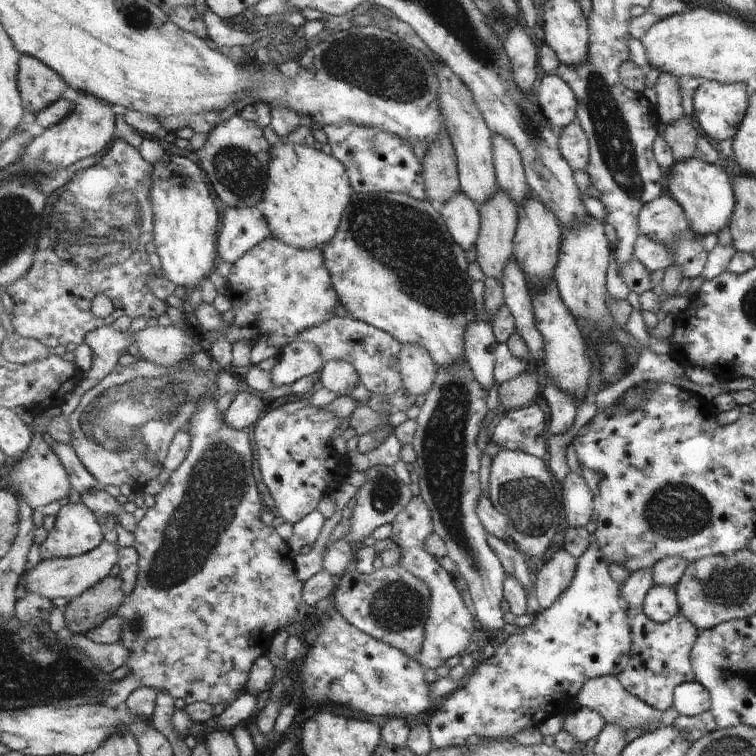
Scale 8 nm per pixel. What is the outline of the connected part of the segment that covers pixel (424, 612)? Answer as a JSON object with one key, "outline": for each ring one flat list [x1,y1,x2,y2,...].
{"outline":[[396,564,376,570,373,574,359,574,352,567,338,577,333,598,337,610,359,630,394,646,411,658,417,659,423,652,425,628,431,612,431,590,407,568]]}

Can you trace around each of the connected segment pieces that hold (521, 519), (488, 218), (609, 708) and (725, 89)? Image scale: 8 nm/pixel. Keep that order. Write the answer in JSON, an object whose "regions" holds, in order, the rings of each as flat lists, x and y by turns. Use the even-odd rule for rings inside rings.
{"regions":[[[501,449,492,459,489,497,493,506,509,518,509,534,521,551,531,558,543,558,553,544,563,516,563,488,548,463,529,453]],[[497,186,495,196,479,205,478,209,481,215,481,230,476,244,477,255,475,260,487,277,493,277,501,281,509,260,514,258,514,241,518,230,519,206,507,196,507,192,501,186]],[[607,675,597,678,591,678,583,684,583,688,577,697,575,702,580,707,590,708,595,710,607,720,607,724,615,724,615,726,621,726,621,730,641,730,641,732,651,733,659,728,663,727,661,724,659,709,653,708,647,702,643,702,642,698,637,698,634,694,631,694,630,690,627,690,619,680,618,676]],[[705,81,693,92,693,111,696,121,707,139,730,141,737,132,745,111,747,110,748,94,744,84,723,84,717,81]]]}

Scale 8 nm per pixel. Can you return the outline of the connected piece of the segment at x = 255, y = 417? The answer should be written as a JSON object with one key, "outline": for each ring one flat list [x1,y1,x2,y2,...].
{"outline":[[240,391,225,411,225,422,237,430,249,430,266,413,271,405,251,392]]}

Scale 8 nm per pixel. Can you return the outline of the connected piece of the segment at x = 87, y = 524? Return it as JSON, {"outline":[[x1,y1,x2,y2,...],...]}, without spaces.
{"outline":[[64,502,55,517,54,527,39,545,41,560,81,556,103,544,105,528,84,503]]}

